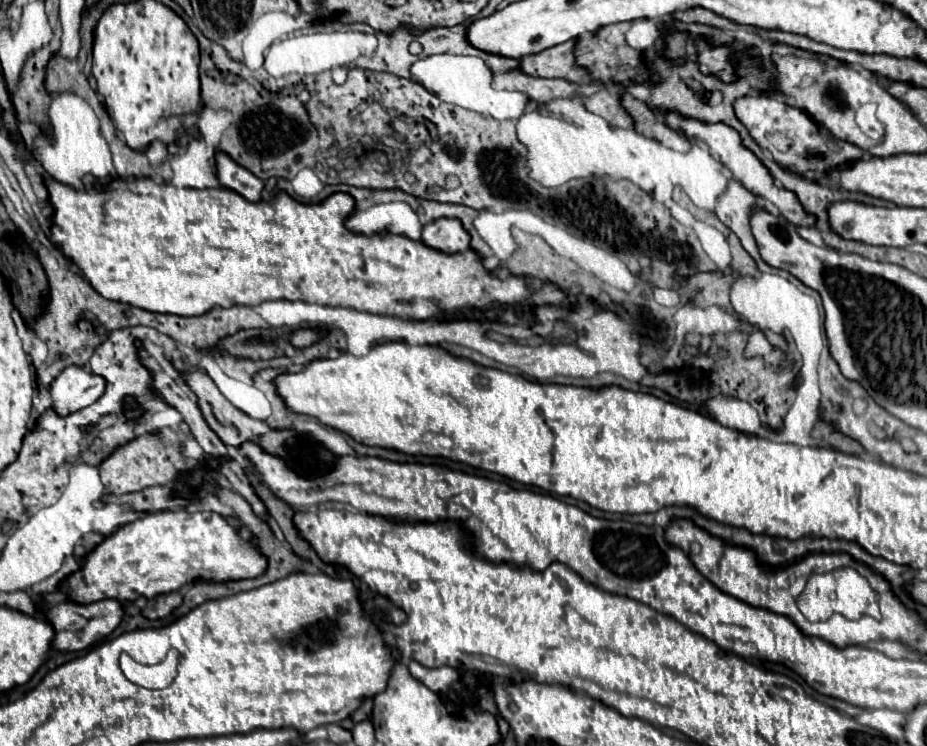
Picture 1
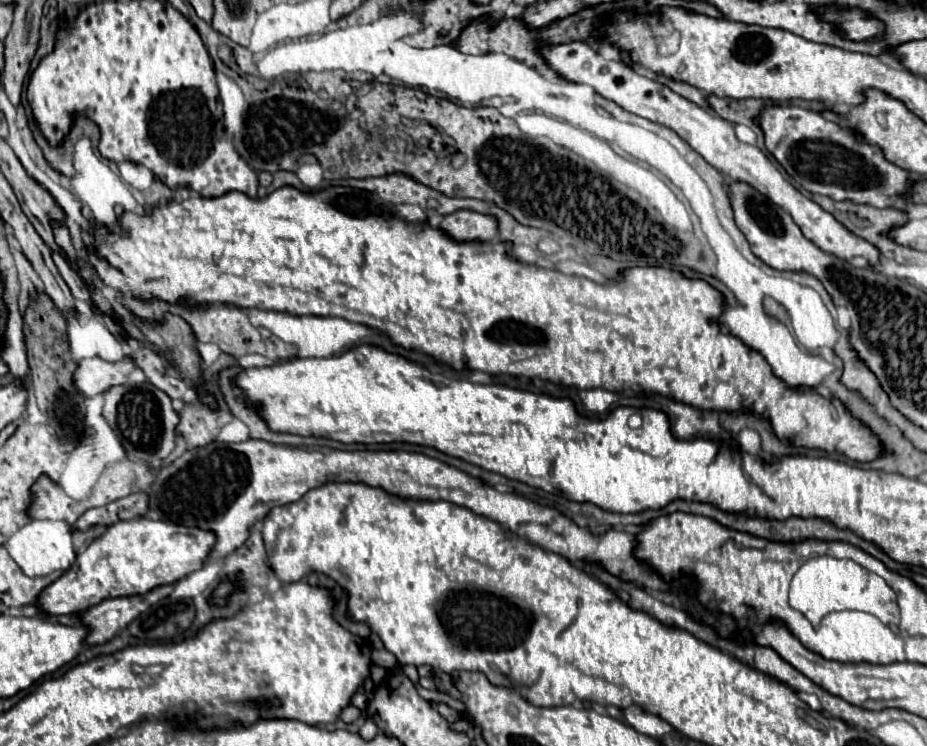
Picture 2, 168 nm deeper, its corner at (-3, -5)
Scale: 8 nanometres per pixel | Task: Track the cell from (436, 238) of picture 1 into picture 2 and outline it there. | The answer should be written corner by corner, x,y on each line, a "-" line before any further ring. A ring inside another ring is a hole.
456,211
444,217
440,229
454,241
492,241
498,237
494,217
486,217
474,211

